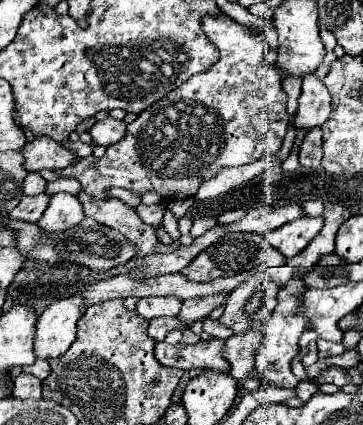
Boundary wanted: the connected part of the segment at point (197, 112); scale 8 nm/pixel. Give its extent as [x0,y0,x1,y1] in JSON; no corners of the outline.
[58,17,288,199]

